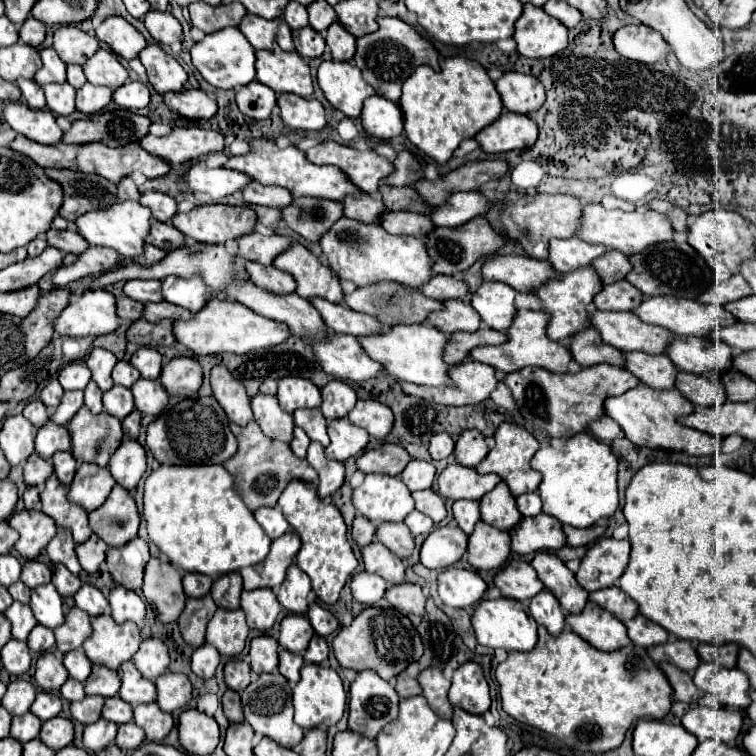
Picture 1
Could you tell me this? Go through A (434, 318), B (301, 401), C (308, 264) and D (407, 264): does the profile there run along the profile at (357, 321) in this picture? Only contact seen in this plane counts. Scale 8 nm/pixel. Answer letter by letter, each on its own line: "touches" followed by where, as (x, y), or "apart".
A: apart
B: apart
C: touches (327, 299)
D: apart

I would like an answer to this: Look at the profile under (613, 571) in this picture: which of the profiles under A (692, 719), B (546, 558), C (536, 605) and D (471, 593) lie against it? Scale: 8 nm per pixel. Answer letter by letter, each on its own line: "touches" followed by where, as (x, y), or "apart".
A: apart
B: touches (580, 584)
C: apart
D: apart

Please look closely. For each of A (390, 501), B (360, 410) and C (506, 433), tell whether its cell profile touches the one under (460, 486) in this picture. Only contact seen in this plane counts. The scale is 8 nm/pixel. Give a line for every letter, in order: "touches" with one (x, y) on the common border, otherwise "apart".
A: apart
B: apart
C: touches (489, 473)

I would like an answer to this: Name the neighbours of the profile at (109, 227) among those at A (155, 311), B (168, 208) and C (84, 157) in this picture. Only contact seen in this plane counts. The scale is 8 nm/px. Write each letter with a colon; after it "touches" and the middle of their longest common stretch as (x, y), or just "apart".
A: apart
B: touches (147, 208)
C: apart

